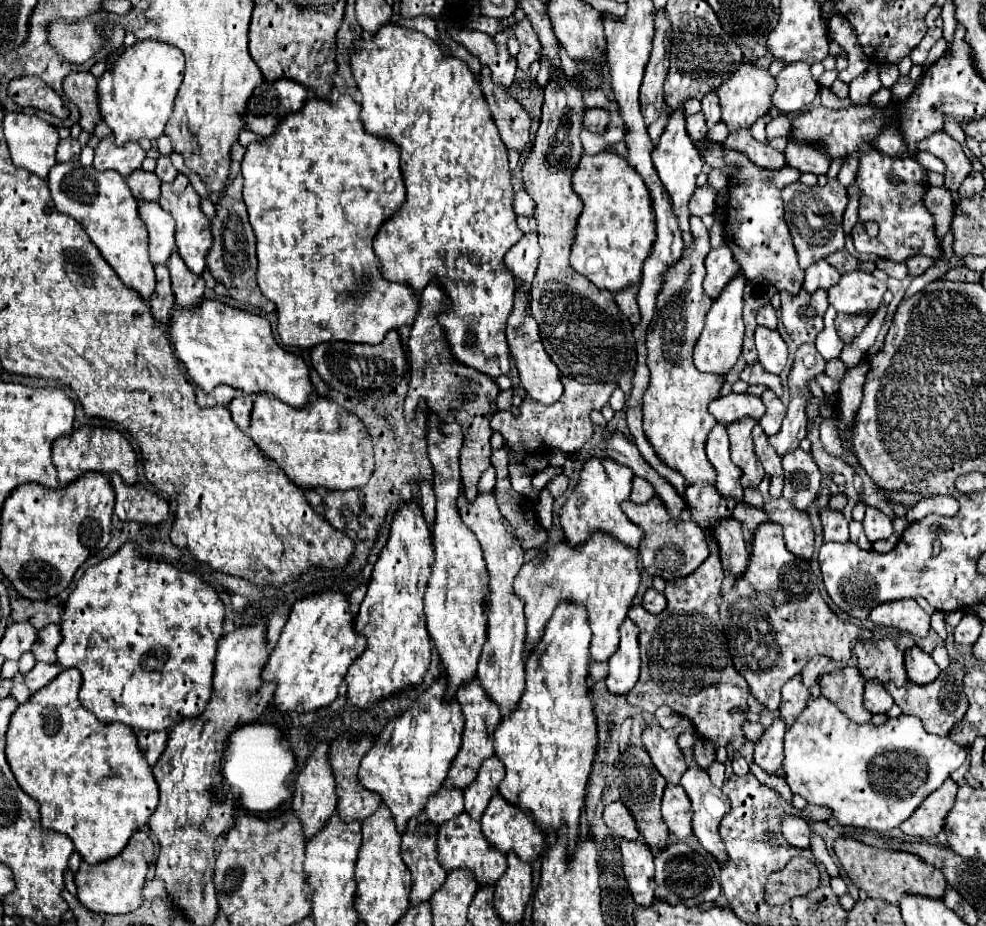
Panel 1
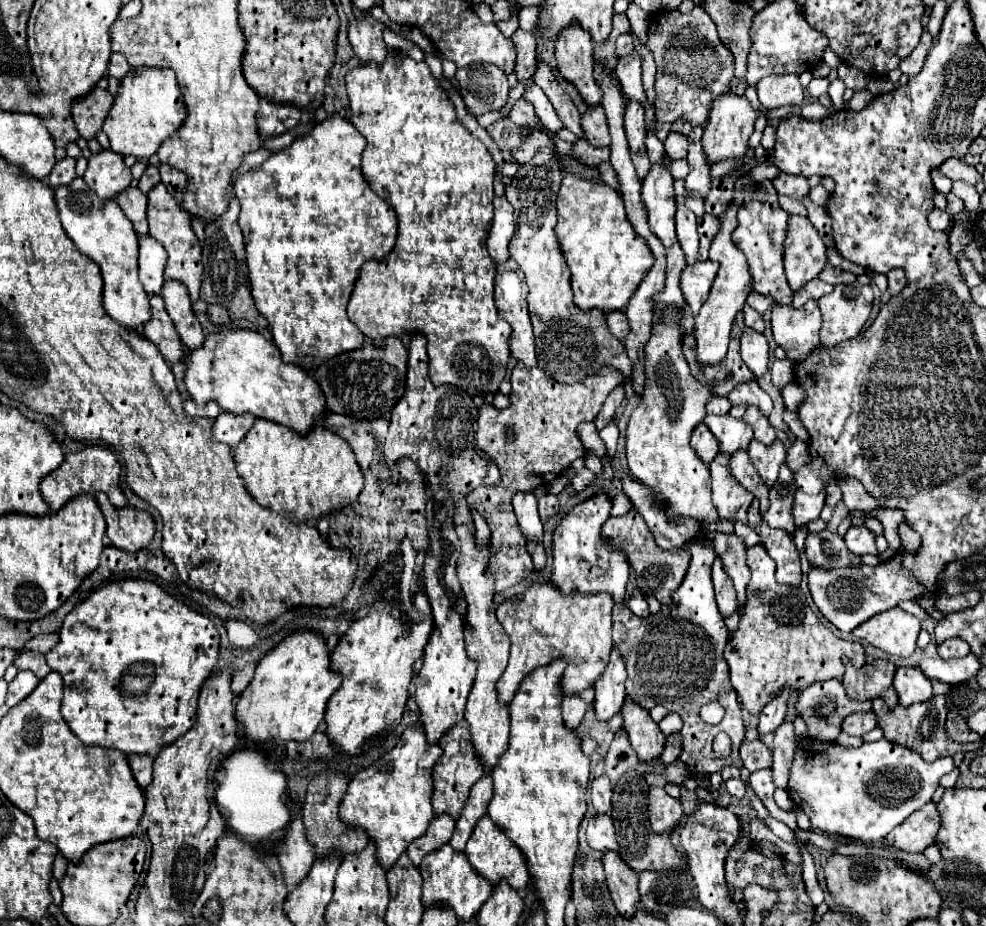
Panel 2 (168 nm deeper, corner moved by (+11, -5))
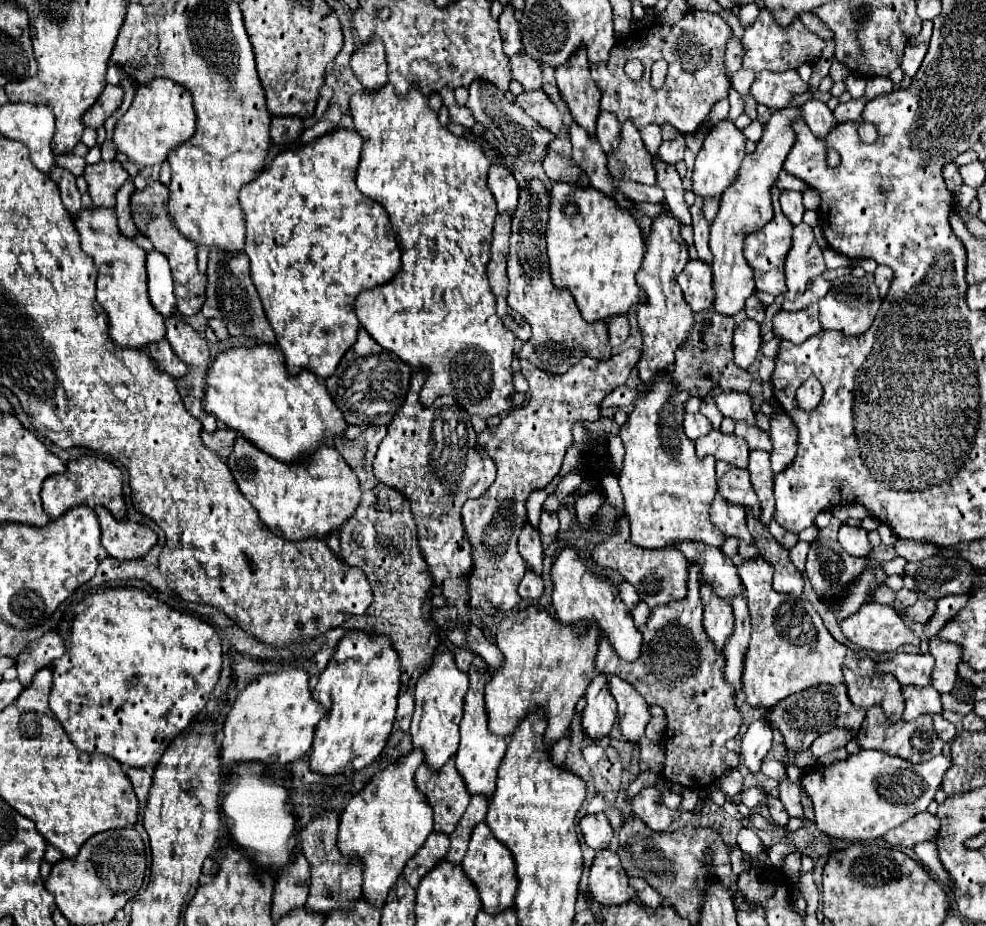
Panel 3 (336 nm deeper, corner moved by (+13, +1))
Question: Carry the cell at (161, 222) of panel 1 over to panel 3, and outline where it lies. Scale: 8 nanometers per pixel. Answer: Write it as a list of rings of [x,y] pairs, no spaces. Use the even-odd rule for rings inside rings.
[[[158,250],[146,252],[146,272],[148,272],[148,294],[152,306],[164,318],[176,314],[174,286],[172,286],[172,276],[166,256],[158,254]]]

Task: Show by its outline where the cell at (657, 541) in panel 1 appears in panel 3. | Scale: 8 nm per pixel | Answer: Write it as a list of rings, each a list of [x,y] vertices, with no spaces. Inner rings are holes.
[[[626,516],[614,520],[610,538],[602,544],[598,544],[592,550],[594,562],[598,562],[604,568],[618,568],[620,574],[636,586],[640,598],[650,606],[668,604],[672,600],[682,600],[686,596],[686,582],[688,582],[688,562],[686,556],[672,546],[670,550],[642,550],[640,546],[634,546],[630,542],[630,528],[626,526]]]

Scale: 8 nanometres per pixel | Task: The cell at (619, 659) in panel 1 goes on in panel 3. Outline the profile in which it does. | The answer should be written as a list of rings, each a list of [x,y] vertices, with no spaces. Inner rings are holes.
[[[600,672],[586,690],[586,708],[582,710],[582,726],[594,740],[610,734],[616,718],[614,696],[606,690],[606,674]]]

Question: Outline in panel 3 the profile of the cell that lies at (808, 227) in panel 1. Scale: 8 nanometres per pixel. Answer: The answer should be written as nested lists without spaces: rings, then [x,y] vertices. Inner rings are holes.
[[[802,222],[802,226],[794,226],[792,234],[792,248],[786,256],[784,274],[786,274],[786,286],[788,292],[784,298],[796,300],[804,290],[806,284],[820,276],[826,270],[822,250],[814,240],[814,232],[810,226]]]

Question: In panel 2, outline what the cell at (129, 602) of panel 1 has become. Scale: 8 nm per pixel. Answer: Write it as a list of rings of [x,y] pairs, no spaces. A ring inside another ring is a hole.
[[[120,580],[120,582],[104,584],[98,590],[94,590],[86,600],[82,600],[64,618],[64,624],[60,630],[60,642],[56,644],[56,648],[52,648],[52,652],[48,652],[46,660],[48,660],[48,666],[52,670],[56,670],[64,680],[64,696],[62,696],[60,712],[62,712],[62,718],[66,720],[68,728],[74,732],[74,736],[78,736],[78,740],[82,740],[88,746],[92,744],[92,746],[102,746],[102,748],[116,748],[126,756],[132,756],[132,754],[156,756],[164,746],[170,746],[176,738],[184,736],[192,728],[192,724],[196,720],[198,692],[218,662],[218,644],[220,644],[218,630],[216,630],[214,622],[210,622],[206,616],[192,612],[188,606],[176,602],[170,594],[166,594],[160,586],[156,586],[152,582]]]

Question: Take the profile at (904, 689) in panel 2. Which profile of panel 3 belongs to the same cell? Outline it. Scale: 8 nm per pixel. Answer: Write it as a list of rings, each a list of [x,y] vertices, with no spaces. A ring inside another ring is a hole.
[[[902,686],[902,694],[906,700],[906,710],[904,710],[904,720],[914,720],[920,714],[940,714],[942,712],[942,702],[940,694],[932,686]]]

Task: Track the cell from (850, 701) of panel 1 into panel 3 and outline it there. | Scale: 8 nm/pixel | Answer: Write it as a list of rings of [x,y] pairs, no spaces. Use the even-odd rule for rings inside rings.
[[[822,684],[822,686],[812,686],[810,690],[802,690],[790,698],[778,702],[778,706],[772,708],[772,714],[768,716],[768,720],[774,722],[776,728],[780,728],[788,748],[808,750],[810,744],[820,734],[824,734],[836,726],[846,726],[846,728],[858,730],[862,726],[864,716],[866,716],[866,712],[850,702],[844,684],[838,684],[838,686]]]

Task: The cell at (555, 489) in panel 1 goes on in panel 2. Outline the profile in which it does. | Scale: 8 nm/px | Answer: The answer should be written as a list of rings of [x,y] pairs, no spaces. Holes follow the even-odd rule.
[[[544,494],[544,496],[538,500],[538,504],[540,504],[540,518],[542,518],[542,522],[546,522],[546,520],[552,518],[554,514],[558,514],[558,498],[556,498],[556,496]]]

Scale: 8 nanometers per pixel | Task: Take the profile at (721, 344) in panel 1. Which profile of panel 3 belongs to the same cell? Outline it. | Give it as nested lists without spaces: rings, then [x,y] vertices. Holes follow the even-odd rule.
[[[808,92],[794,98],[792,104],[784,110],[778,110],[772,114],[768,124],[764,126],[762,140],[758,142],[756,150],[752,154],[746,154],[742,160],[742,166],[738,170],[738,178],[734,180],[734,186],[722,194],[720,210],[710,226],[710,250],[714,254],[712,270],[714,270],[714,304],[712,310],[724,316],[734,316],[744,308],[746,298],[750,298],[756,292],[754,286],[754,274],[750,270],[750,264],[744,258],[744,232],[756,232],[768,220],[774,216],[772,202],[770,202],[770,186],[776,182],[778,172],[782,170],[782,162],[788,156],[792,144],[794,144],[794,132],[790,128],[790,122],[800,116],[800,106],[808,100]]]

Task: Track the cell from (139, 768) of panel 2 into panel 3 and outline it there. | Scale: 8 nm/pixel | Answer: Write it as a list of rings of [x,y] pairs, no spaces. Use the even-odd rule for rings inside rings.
[[[126,766],[124,772],[128,774],[128,778],[130,778],[132,786],[134,786],[134,792],[136,792],[138,800],[140,800],[140,806],[144,806],[146,796],[148,796],[148,788],[150,788],[150,784],[152,784],[150,772],[148,772],[146,768],[138,770],[138,768],[134,768],[134,766]]]

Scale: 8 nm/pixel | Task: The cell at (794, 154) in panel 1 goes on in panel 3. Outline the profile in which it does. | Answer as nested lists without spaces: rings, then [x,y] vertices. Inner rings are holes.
[[[782,190],[780,192],[780,206],[784,216],[792,222],[792,224],[800,224],[802,222],[802,214],[804,214],[804,204],[802,204],[802,192],[796,190]]]

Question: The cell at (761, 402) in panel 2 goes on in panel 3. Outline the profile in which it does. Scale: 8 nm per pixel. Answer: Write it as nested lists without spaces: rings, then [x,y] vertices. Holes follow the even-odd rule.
[[[724,392],[716,396],[716,404],[724,416],[732,416],[734,420],[746,420],[748,424],[756,424],[756,412],[752,408],[752,398],[748,394]]]

